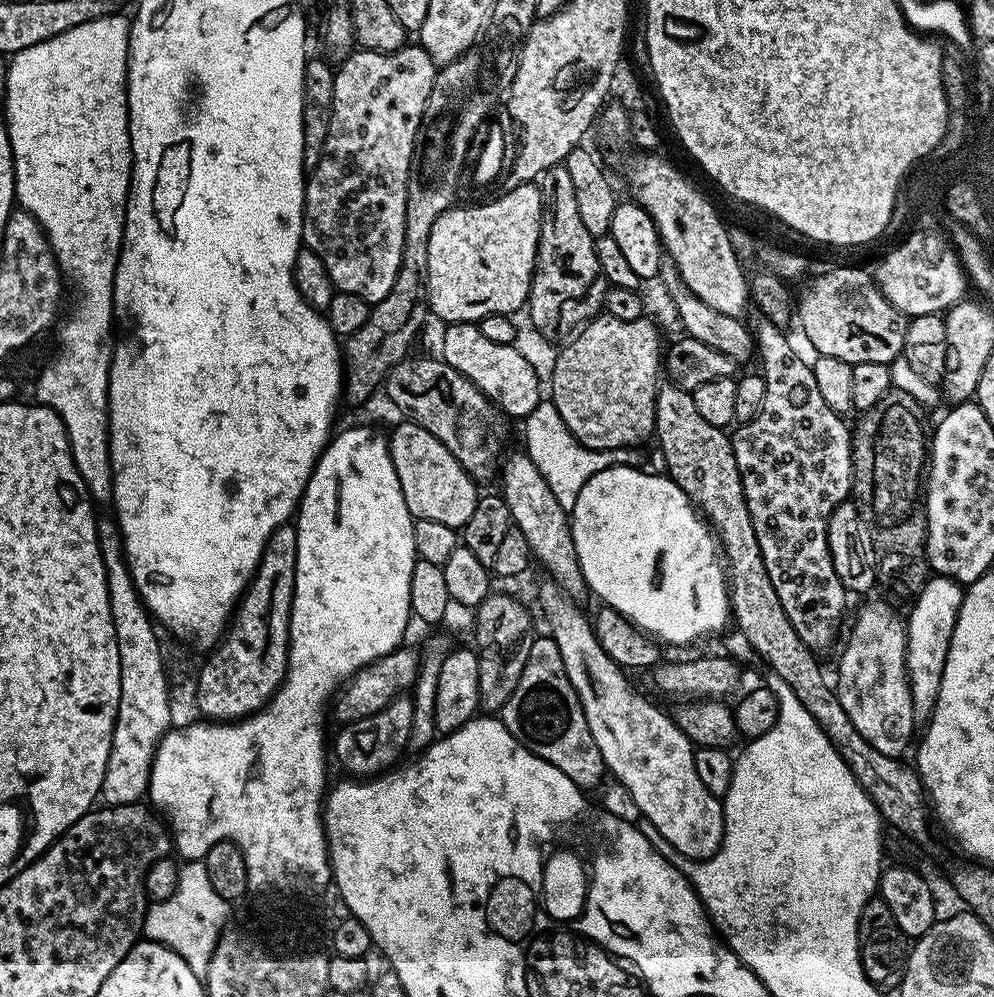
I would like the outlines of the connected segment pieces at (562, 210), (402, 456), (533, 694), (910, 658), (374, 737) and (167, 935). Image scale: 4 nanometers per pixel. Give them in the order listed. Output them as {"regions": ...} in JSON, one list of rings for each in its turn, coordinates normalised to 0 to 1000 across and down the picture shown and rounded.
{"regions":[[[[559,164],[555,169],[550,169],[546,177],[542,178],[541,188],[543,197],[547,201],[547,215],[543,218],[543,238],[541,239],[541,251],[539,252],[539,272],[535,274],[535,292],[531,295],[531,303],[529,306],[529,314],[535,320],[535,325],[548,337],[551,341],[559,341],[562,337],[570,338],[572,335],[578,334],[580,330],[592,324],[607,310],[608,295],[612,292],[614,286],[607,277],[604,276],[604,268],[602,267],[602,255],[600,254],[600,242],[594,235],[594,231],[590,231],[590,227],[586,227],[586,218],[581,216],[581,202],[577,200],[577,186],[573,183],[573,171],[569,171],[566,164]]],[[[413,423],[404,424],[392,433],[390,450],[412,516],[419,522],[445,524],[454,530],[466,531],[467,526],[473,524],[473,516],[477,516],[480,482],[432,431]]],[[[540,637],[533,648],[533,660],[529,660],[525,680],[521,680],[517,696],[513,696],[501,718],[509,732],[513,732],[529,752],[553,764],[553,768],[561,768],[561,772],[565,772],[565,776],[569,776],[569,780],[576,782],[585,792],[593,792],[610,778],[602,744],[598,744],[598,736],[594,736],[594,728],[590,728],[586,704],[569,680],[565,656],[561,656],[561,648],[554,637]]],[[[941,576],[921,595],[922,603],[911,617],[911,672],[923,723],[937,718],[944,692],[948,688],[948,672],[952,672],[952,656],[956,656],[956,640],[968,612],[971,591],[962,582]]],[[[409,697],[398,699],[380,716],[358,722],[355,726],[347,726],[338,738],[338,758],[354,780],[373,780],[383,777],[399,765],[402,757],[407,757],[416,708]]],[[[191,863],[181,867],[179,893],[175,893],[167,905],[154,906],[145,916],[143,935],[148,942],[174,951],[187,965],[187,969],[191,969],[197,979],[204,981],[211,973],[215,949],[230,926],[229,911],[230,904],[225,903],[223,897],[219,897],[219,893],[215,893],[211,886],[205,864]]]]}

